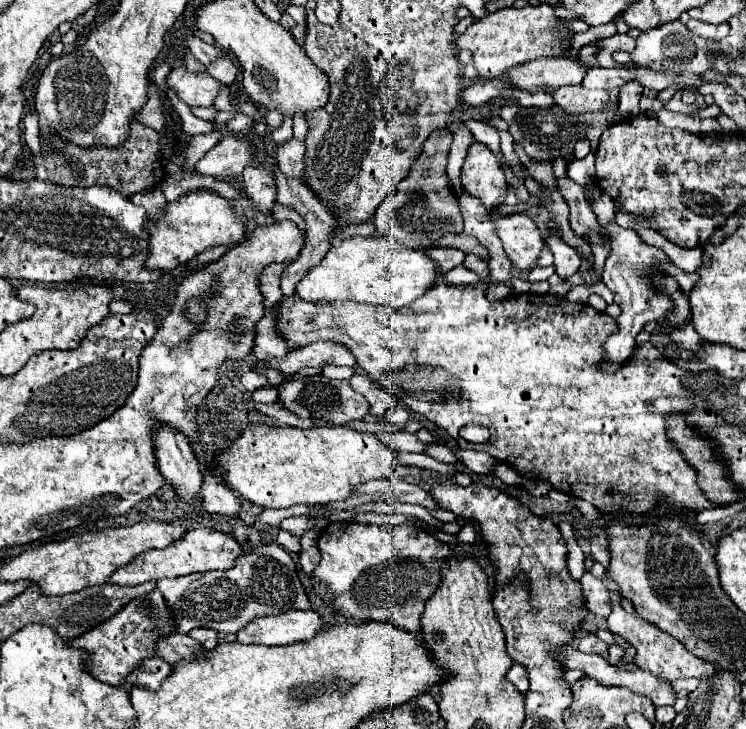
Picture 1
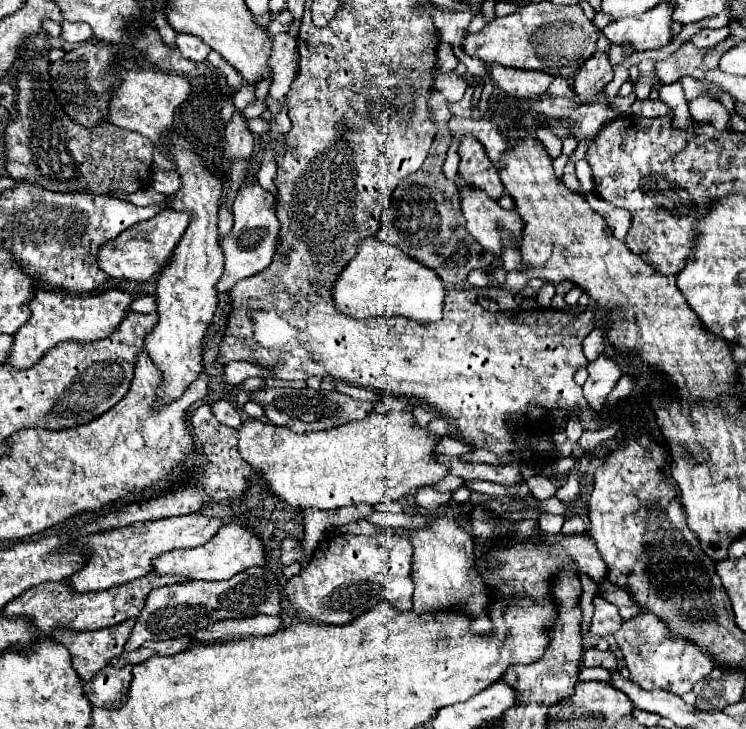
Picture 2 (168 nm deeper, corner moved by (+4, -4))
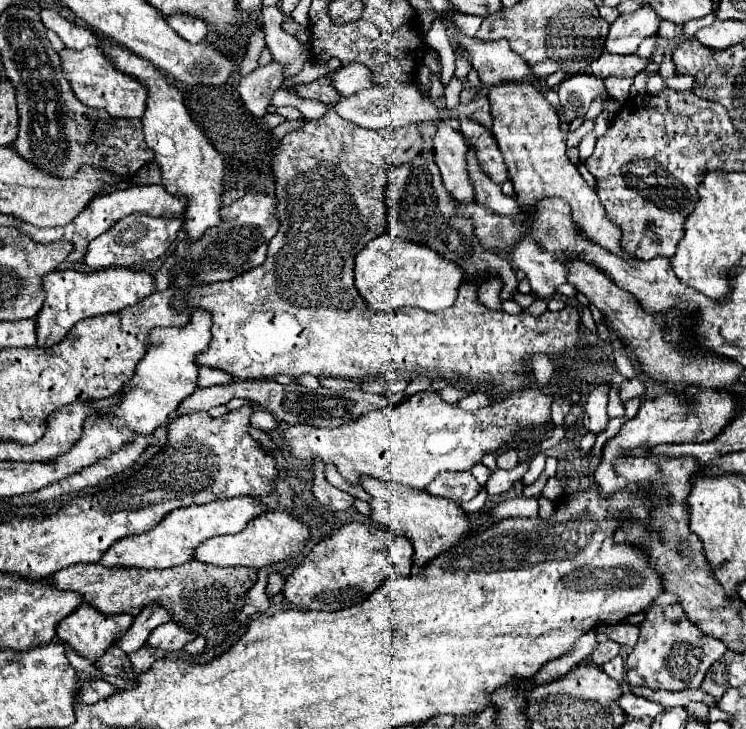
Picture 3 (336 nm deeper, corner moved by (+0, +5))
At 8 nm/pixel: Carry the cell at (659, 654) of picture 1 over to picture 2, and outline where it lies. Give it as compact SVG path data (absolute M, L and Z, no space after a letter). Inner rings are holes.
M642 613L630 621L624 621L614 637L630 671L630 681L634 681L646 691L666 689L682 697L684 693L692 691L694 683L706 677L716 665L708 649L702 649L700 645L680 635L674 635L664 621L654 617L654 613Z

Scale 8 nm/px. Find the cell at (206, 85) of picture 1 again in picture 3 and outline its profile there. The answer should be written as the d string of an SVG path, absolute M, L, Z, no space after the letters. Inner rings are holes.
M88 46L84 50L62 50L60 52L64 74L74 90L74 96L90 108L104 108L114 118L142 118L146 112L148 88L134 76L120 72L110 58L96 46Z

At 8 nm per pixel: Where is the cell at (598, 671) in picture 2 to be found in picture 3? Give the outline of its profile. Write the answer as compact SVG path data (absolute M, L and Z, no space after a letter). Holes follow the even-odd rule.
M628 686L634 694L640 694L644 698L650 698L654 702L660 702L662 706L686 706L692 700L702 700L704 704L712 704L714 698L706 692L698 690L682 690L682 692L664 692L664 690L652 690L646 686Z

